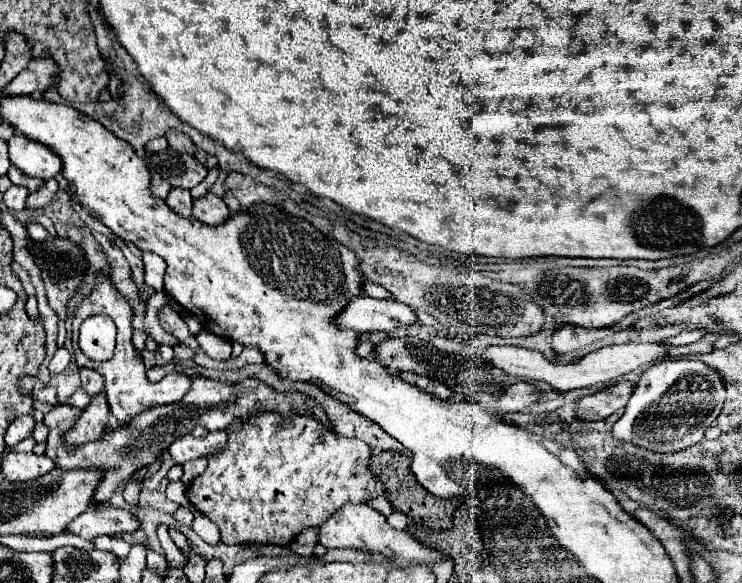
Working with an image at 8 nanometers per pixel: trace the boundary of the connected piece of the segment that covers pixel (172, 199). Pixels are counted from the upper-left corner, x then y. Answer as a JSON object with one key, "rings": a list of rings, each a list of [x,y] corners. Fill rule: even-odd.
{"rings":[[[172,188],[166,196],[166,204],[180,216],[190,218],[192,216],[192,196],[190,190],[182,190],[182,188]]]}

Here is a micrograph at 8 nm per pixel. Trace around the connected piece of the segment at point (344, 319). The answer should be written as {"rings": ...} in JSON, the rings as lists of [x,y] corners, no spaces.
{"rings":[[[370,296],[354,298],[338,316],[338,326],[358,332],[390,332],[394,328],[416,324],[418,316],[410,306],[396,300],[376,300]]]}

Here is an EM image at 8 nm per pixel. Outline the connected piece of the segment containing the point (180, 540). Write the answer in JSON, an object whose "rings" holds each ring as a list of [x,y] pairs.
{"rings":[[[168,526],[168,528],[170,528],[168,532],[170,532],[170,538],[174,540],[174,544],[176,544],[178,548],[184,548],[184,550],[188,550],[190,554],[194,554],[194,552],[192,552],[192,546],[190,546],[190,542],[188,542],[188,538],[186,538],[182,532],[178,532],[174,526]]]}

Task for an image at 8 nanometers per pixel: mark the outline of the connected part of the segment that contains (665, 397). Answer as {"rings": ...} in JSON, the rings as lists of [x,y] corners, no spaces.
{"rings":[[[666,360],[654,364],[636,384],[624,416],[612,428],[612,436],[654,452],[684,450],[704,438],[704,432],[718,418],[724,398],[724,378],[704,362]]]}

